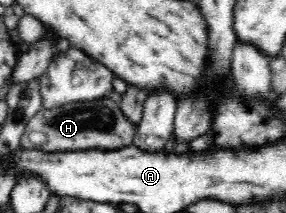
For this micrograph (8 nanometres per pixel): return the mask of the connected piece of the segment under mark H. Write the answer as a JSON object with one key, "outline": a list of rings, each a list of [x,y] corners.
{"outline":[[[110,95],[92,101],[72,101],[52,109],[42,108],[26,124],[24,135],[20,139],[20,150],[40,150],[46,153],[69,152],[76,150],[117,150],[132,146],[138,124],[130,121],[126,114],[110,98]]]}

